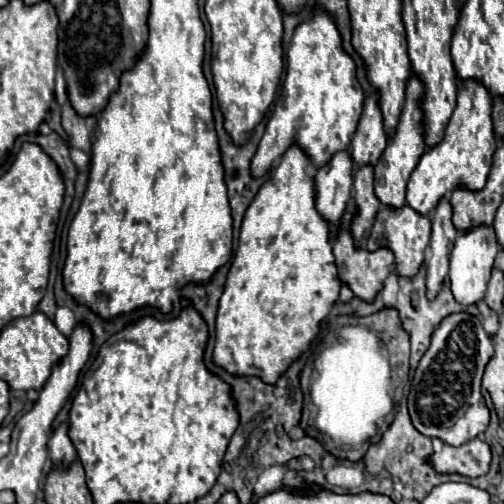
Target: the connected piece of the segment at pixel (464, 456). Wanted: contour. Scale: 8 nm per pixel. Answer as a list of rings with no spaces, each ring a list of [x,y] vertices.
[[[472,439],[460,447],[454,447],[454,445],[444,445],[444,449],[440,453],[434,453],[432,455],[432,465],[436,467],[436,471],[440,473],[460,473],[464,477],[480,477],[488,471],[490,467],[490,447],[486,441],[480,441],[480,439]]]

